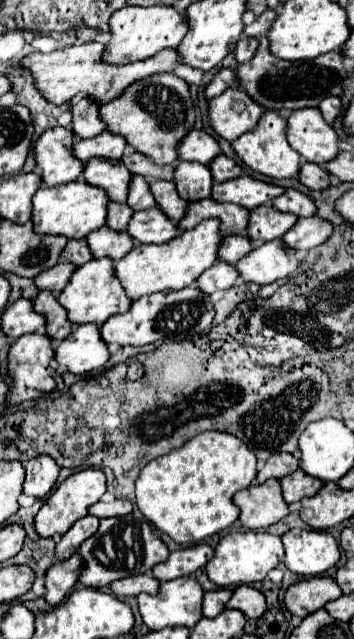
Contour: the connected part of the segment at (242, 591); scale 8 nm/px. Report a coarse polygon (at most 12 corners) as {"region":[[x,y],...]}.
{"region":[[237,586],[227,608],[247,618],[261,618],[267,610],[263,592]]}

